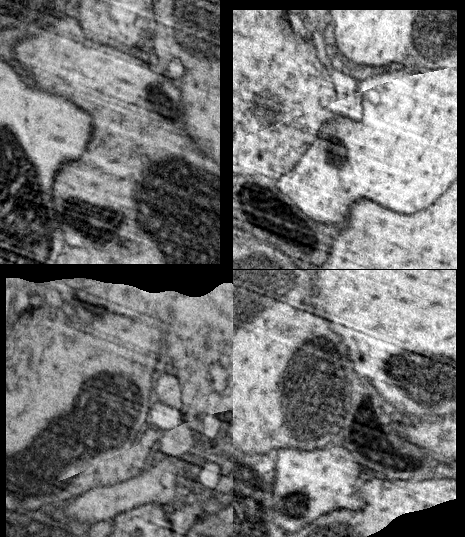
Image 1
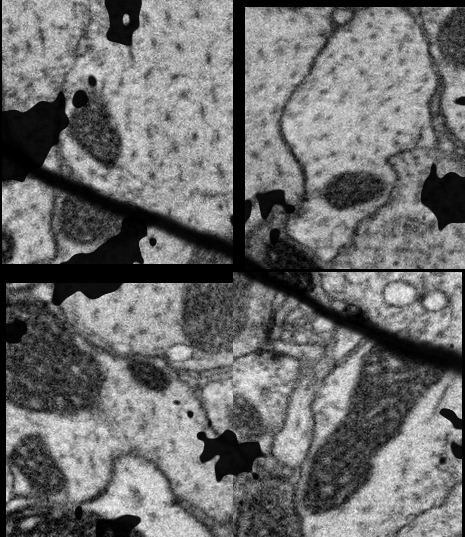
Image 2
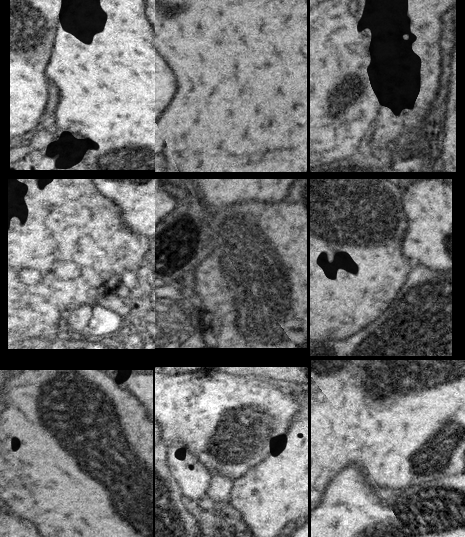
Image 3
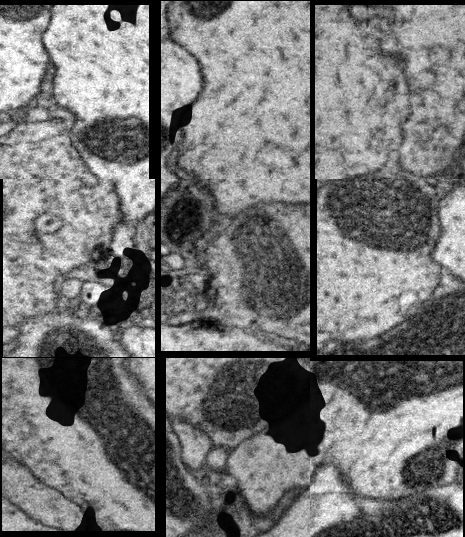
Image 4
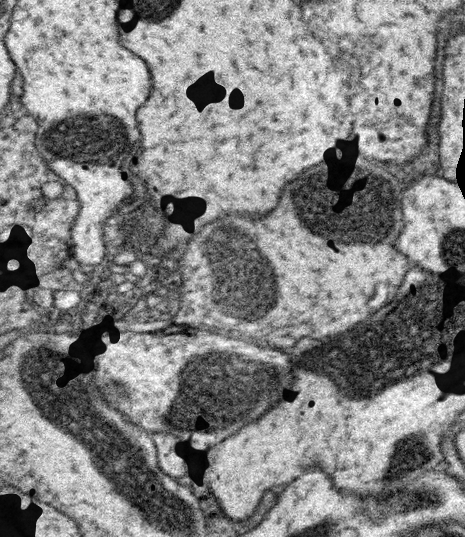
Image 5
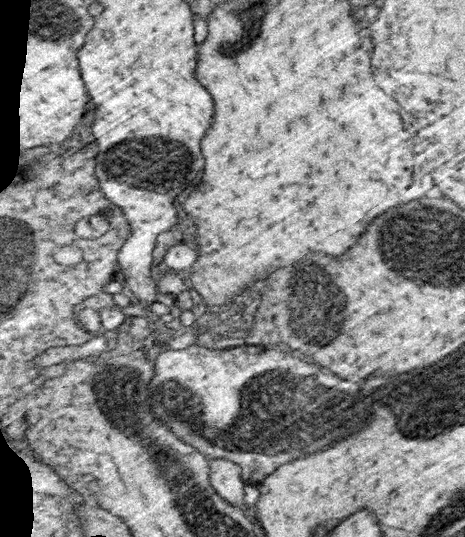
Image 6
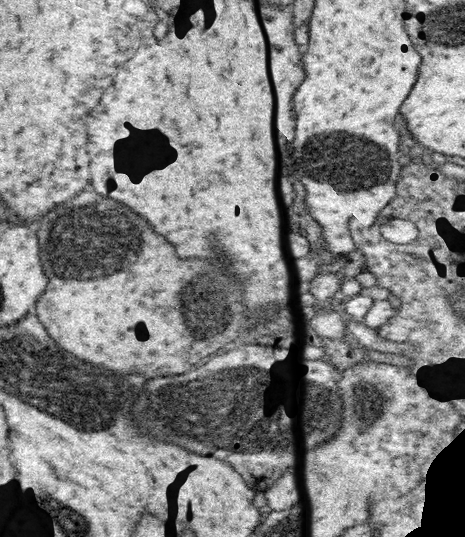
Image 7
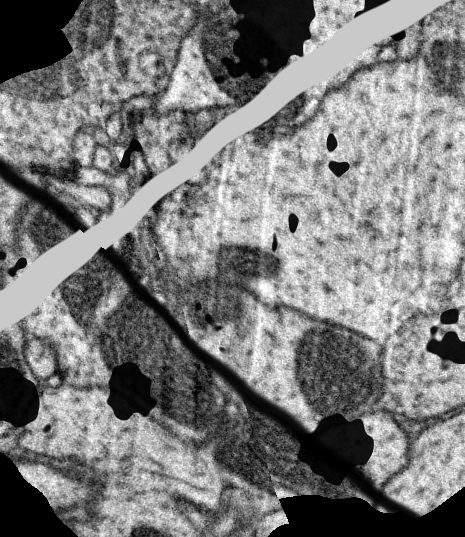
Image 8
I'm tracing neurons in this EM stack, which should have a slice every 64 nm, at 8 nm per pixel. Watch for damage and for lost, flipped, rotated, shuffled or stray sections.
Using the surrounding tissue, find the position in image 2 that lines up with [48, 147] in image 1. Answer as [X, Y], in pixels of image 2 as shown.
[119, 492]

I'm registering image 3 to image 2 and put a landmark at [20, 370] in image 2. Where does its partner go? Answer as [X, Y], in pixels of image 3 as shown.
[440, 340]

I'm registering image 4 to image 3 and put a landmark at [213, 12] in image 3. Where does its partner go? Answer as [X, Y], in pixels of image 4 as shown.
[246, 9]

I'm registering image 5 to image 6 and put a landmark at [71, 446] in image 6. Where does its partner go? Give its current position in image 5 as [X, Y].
[14, 443]

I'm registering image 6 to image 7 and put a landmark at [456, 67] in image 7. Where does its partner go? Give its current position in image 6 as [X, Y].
[41, 60]

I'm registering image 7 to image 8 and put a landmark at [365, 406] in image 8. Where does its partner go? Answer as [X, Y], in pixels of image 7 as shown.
[42, 243]

